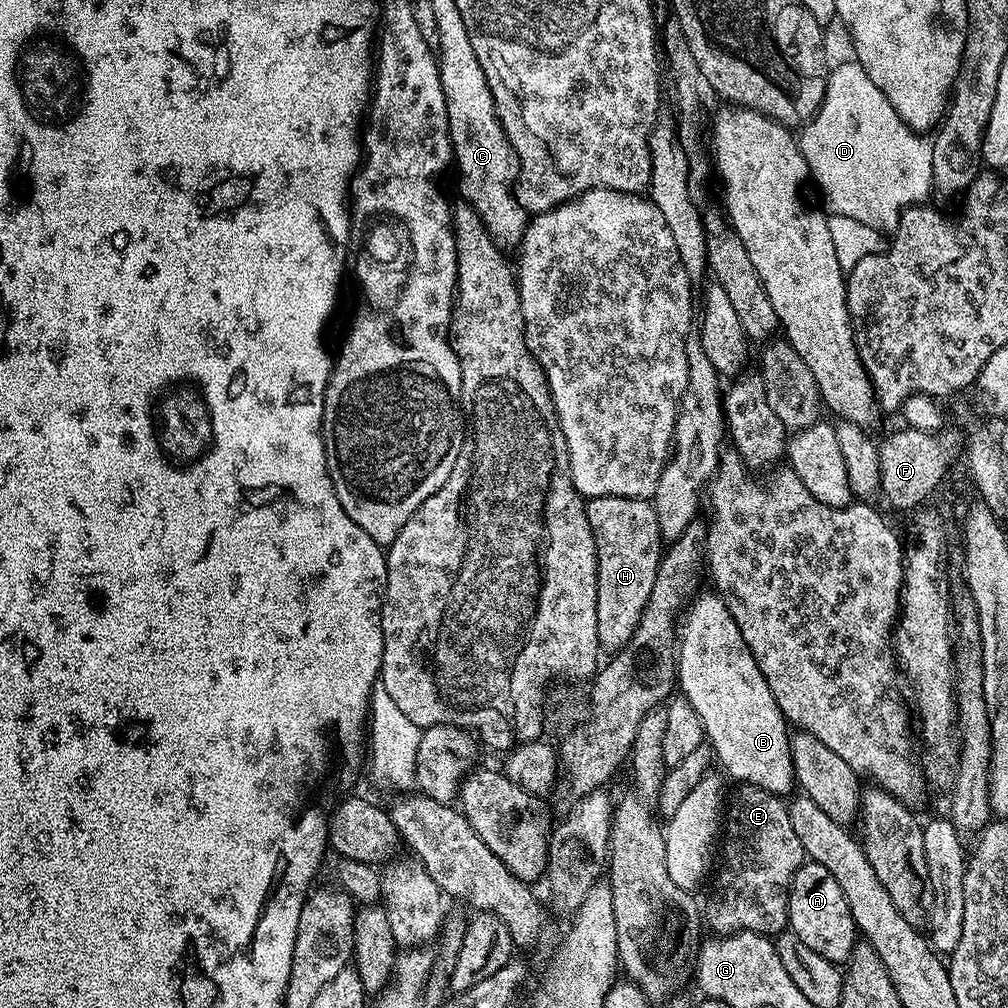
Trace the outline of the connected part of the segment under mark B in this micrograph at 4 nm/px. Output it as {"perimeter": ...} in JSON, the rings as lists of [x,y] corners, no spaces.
{"perimeter":[[[715,591],[703,592],[693,595],[678,624],[679,691],[696,711],[703,735],[729,777],[740,776],[736,778],[743,783],[787,797],[797,787],[789,725],[724,599]]]}

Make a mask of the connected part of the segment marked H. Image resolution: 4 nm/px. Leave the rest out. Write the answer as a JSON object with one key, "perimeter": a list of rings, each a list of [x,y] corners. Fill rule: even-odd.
{"perimeter":[[[594,496],[587,501],[588,522],[596,547],[596,585],[598,586],[598,642],[605,653],[625,648],[638,630],[638,618],[646,610],[650,590],[662,559],[662,537],[655,507],[647,500],[627,500],[621,496]]]}

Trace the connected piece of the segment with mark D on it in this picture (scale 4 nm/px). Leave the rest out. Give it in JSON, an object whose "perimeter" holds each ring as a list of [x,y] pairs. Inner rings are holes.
{"perimeter":[[[849,62],[849,64],[840,64],[837,68],[835,65],[829,71],[828,89],[820,109],[807,124],[803,125],[801,132],[804,133],[799,133],[798,136],[800,149],[808,163],[811,179],[813,181],[816,179],[816,184],[824,195],[823,207],[831,215],[854,218],[858,222],[863,222],[865,226],[874,226],[874,230],[892,234],[900,225],[902,214],[908,209],[906,200],[915,205],[917,202],[927,201],[924,199],[927,198],[928,192],[933,191],[934,154],[931,139],[927,135],[913,132],[909,124],[902,122],[894,106],[890,106],[886,94],[882,94],[882,90],[878,90],[878,86],[870,82],[861,64]],[[878,116],[880,120],[884,118],[884,122],[888,122],[884,124],[884,128],[888,126],[888,130],[892,130],[896,138],[894,142],[898,144],[896,146],[898,154],[892,160],[894,164],[888,158],[888,164],[884,164],[886,168],[876,168],[876,118]]]}

